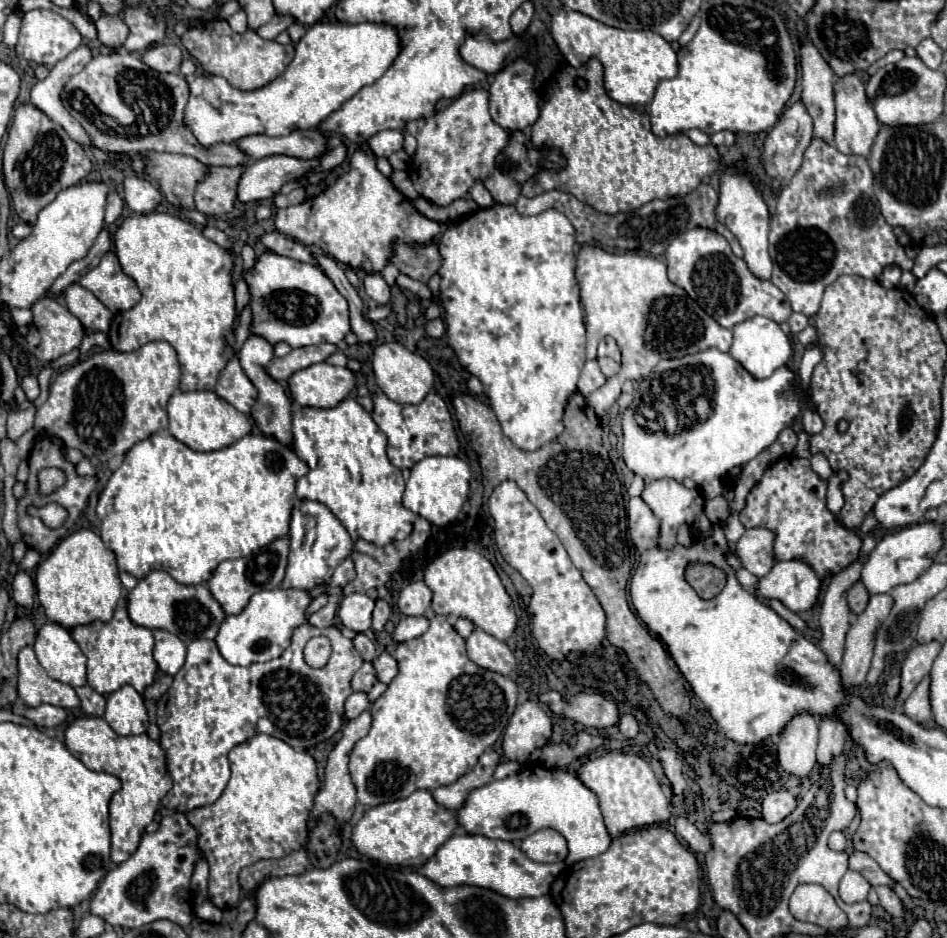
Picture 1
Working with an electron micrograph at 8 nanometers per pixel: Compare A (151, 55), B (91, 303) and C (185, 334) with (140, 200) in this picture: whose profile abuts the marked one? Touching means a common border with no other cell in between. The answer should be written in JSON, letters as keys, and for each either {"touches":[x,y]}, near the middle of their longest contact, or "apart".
{"A":"apart","B":"apart","C":{"touches":[143,213]}}

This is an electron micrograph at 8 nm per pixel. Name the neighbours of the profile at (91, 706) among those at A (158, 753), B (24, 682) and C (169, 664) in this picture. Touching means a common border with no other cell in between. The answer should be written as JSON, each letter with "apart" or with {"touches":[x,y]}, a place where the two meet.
{"A":{"touches":[92,715]},"B":{"touches":[78,698]},"C":"apart"}

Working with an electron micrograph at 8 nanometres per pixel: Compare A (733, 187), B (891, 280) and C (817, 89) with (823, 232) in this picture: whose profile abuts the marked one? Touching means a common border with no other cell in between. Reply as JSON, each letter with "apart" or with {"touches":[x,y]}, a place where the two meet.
{"A":{"touches":[768,246]},"B":{"touches":[889,265]},"C":{"touches":[823,140]}}

